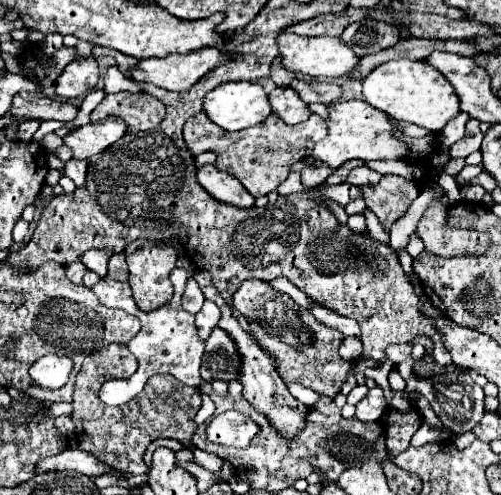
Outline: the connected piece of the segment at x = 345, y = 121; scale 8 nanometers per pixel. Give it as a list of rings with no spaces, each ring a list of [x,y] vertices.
[[[342,101],[330,105],[330,121],[328,121],[328,137],[314,145],[312,157],[316,161],[328,163],[332,169],[338,169],[342,163],[350,159],[406,159],[410,155],[410,147],[394,137],[398,127],[392,123],[390,115],[380,113],[366,101]]]

